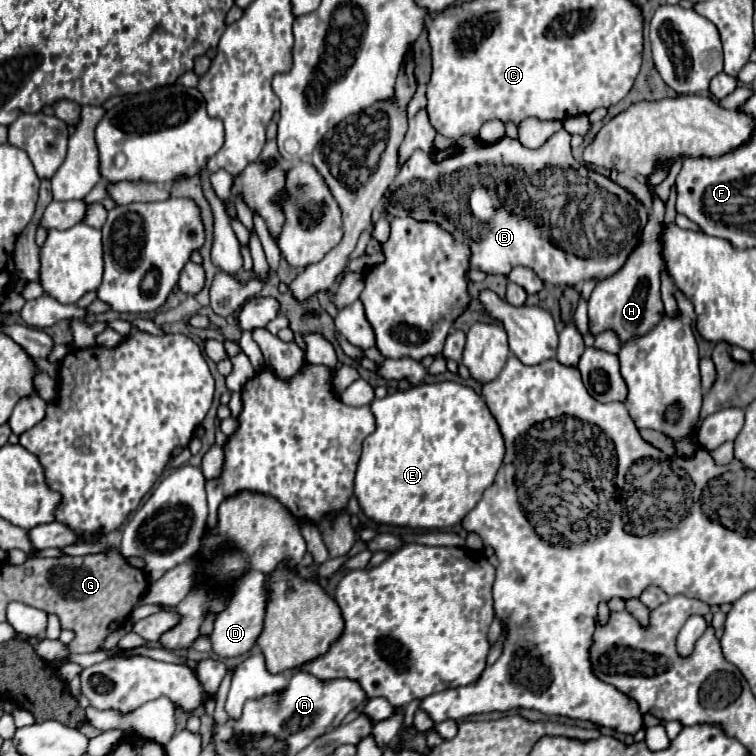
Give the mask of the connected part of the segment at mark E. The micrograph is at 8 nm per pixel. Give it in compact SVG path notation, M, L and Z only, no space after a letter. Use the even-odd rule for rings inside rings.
M442 381L374 399L370 409L376 417L376 429L364 439L354 479L354 496L364 515L374 523L412 529L448 529L460 523L482 499L484 489L492 485L504 457L504 439L484 399L462 383Z

